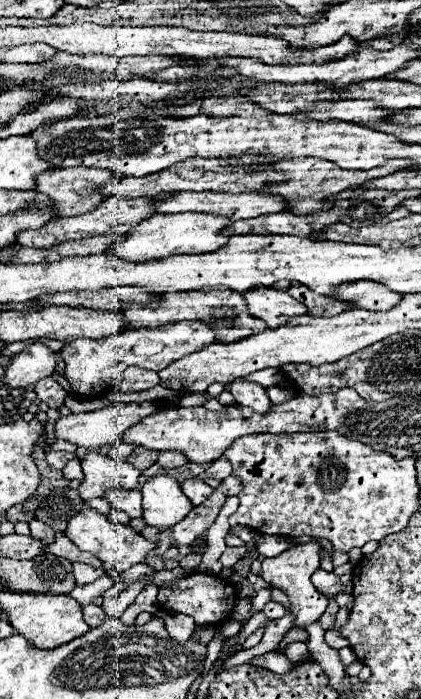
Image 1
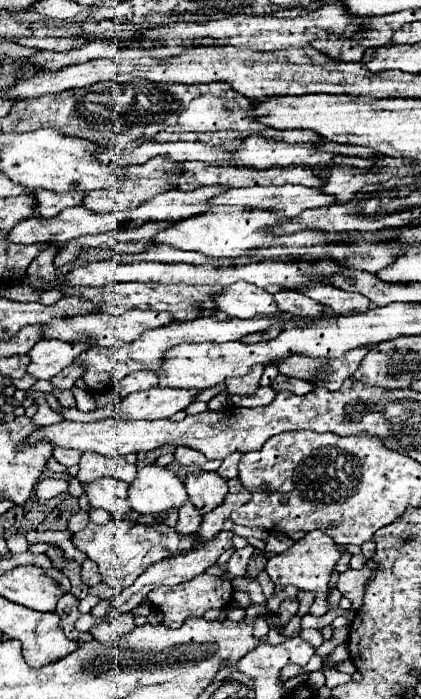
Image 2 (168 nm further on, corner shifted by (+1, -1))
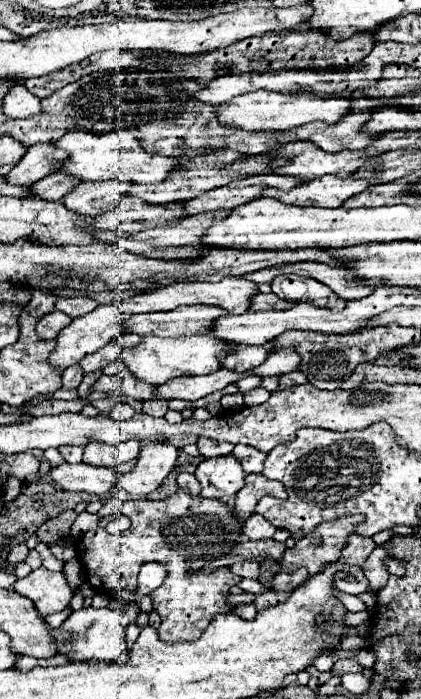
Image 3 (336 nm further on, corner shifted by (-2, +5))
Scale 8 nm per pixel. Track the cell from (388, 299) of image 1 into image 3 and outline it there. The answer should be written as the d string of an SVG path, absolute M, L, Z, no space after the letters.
M293 274L273 278L271 290L279 298L285 298L289 302L311 302L313 306L329 308L329 310L343 310L347 304L325 284L321 284L313 278L301 278L301 276L293 276Z

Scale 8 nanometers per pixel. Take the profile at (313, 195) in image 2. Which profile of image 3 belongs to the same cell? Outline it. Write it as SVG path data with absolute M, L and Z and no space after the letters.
M323 176L293 188L291 192L281 192L277 188L265 188L269 198L279 198L281 202L293 206L321 206L321 208L337 208L347 198L367 190L373 180L363 178L339 178L339 176Z

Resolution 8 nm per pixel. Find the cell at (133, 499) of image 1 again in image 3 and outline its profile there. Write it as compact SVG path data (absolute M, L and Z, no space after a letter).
M67 464L51 468L51 480L69 492L89 492L89 494L109 494L117 484L117 472L113 468L87 466L87 464Z

